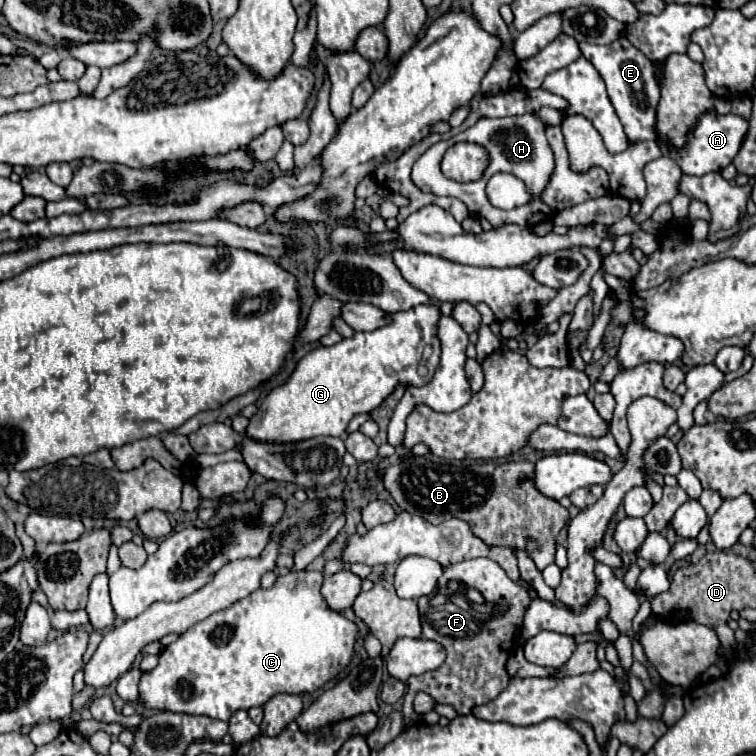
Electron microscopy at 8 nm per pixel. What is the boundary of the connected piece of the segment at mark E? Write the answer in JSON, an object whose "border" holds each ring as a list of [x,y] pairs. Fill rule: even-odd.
{"border":[[[619,37],[611,45],[593,45],[593,43],[579,43],[581,53],[589,59],[599,75],[607,85],[609,99],[625,127],[629,141],[645,141],[655,139],[655,107],[659,101],[659,85],[655,79],[653,63],[629,43],[627,37]]]}

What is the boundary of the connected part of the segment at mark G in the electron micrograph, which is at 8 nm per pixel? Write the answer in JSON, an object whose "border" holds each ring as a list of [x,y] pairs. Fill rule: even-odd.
{"border":[[[419,305],[409,311],[391,313],[391,325],[379,327],[369,333],[355,333],[351,339],[343,339],[341,343],[333,347],[321,347],[311,353],[307,353],[299,363],[289,381],[277,389],[273,389],[261,403],[259,411],[251,417],[249,427],[245,431],[247,439],[261,441],[261,443],[293,443],[293,441],[305,441],[319,435],[331,435],[341,437],[349,425],[349,421],[359,413],[371,413],[377,409],[383,399],[401,383],[401,385],[425,385],[439,363],[439,349],[437,337],[435,337],[435,325],[439,321],[439,309],[435,305]],[[427,347],[431,349],[431,355],[425,359],[427,371],[421,373],[421,363]]]}

